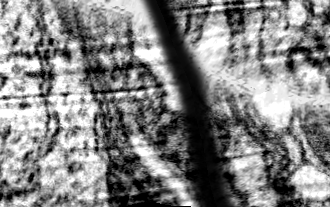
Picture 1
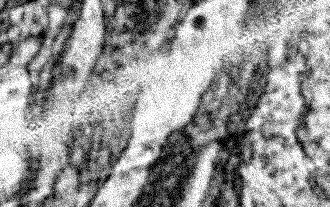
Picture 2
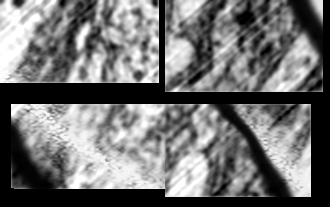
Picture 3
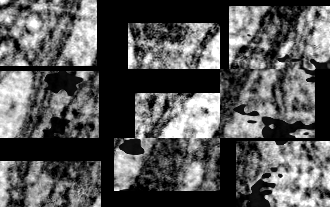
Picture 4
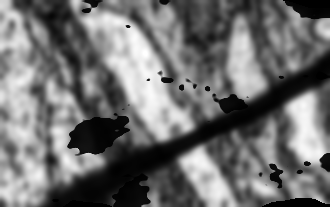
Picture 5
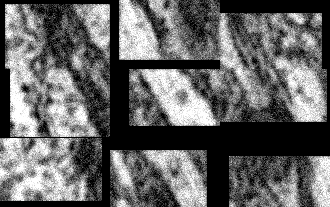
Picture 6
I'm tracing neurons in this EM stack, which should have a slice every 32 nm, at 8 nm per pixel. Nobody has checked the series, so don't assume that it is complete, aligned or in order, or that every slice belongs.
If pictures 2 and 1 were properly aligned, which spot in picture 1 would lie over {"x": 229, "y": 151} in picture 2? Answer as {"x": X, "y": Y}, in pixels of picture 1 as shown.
{"x": 117, "y": 146}

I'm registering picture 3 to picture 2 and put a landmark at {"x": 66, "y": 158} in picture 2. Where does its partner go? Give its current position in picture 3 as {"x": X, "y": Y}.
{"x": 234, "y": 42}

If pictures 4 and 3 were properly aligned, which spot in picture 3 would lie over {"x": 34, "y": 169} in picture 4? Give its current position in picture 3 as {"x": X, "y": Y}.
{"x": 219, "y": 28}

